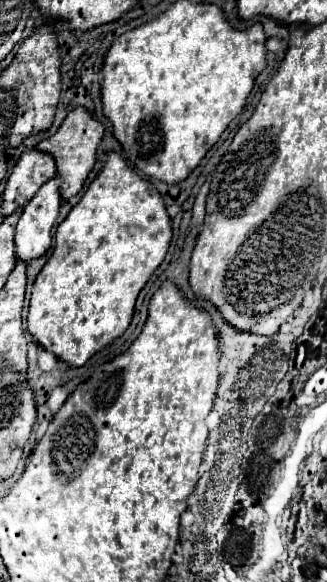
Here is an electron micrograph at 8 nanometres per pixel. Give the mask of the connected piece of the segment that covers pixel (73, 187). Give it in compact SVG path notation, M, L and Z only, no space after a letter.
M77 106L65 116L65 120L61 122L59 130L53 136L49 136L37 144L39 150L49 152L55 158L57 172L61 176L61 196L63 198L71 198L73 194L77 194L83 188L83 182L95 164L95 152L103 138L103 132L105 132L105 126L87 108Z

